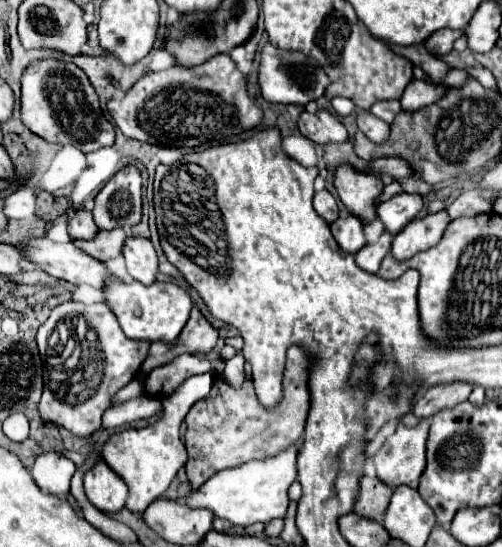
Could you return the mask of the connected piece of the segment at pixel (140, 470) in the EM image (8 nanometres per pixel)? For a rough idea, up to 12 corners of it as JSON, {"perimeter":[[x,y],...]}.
{"perimeter":[[188,378],[162,398],[162,418],[114,432],[102,458],[142,514],[186,464],[180,424],[212,388]]}

